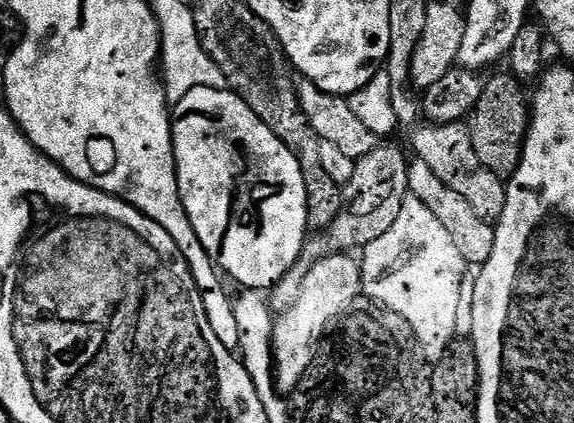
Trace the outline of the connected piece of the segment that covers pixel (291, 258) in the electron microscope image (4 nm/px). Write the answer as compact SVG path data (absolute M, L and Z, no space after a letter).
M227 87L190 90L190 94L186 94L186 98L182 98L171 109L170 116L175 121L172 125L172 149L176 159L178 190L182 198L182 206L190 220L190 226L194 228L194 234L198 236L198 242L202 244L209 258L214 261L217 269L225 277L228 275L230 279L237 280L238 283L242 284L240 286L243 289L271 289L272 285L277 284L294 266L294 262L300 256L300 251L304 248L304 241L310 232L306 182L302 182L302 170L298 166L298 158L294 158L294 154L280 141L278 134L274 134L274 130L270 130L270 126L266 126L266 122L262 122L262 118L258 118L258 114L254 114L254 110L250 110L250 106L246 106L246 102L242 102L241 97Z

